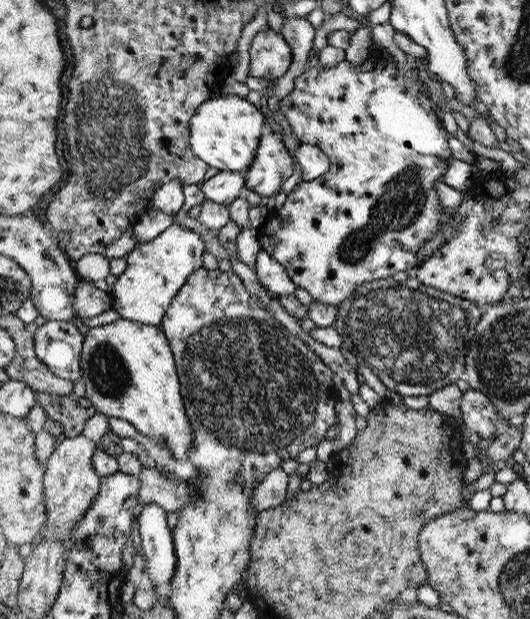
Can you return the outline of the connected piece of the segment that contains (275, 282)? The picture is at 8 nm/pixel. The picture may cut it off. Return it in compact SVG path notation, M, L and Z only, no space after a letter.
M262 249L256 258L256 275L260 284L275 296L294 294L296 290L285 267Z

